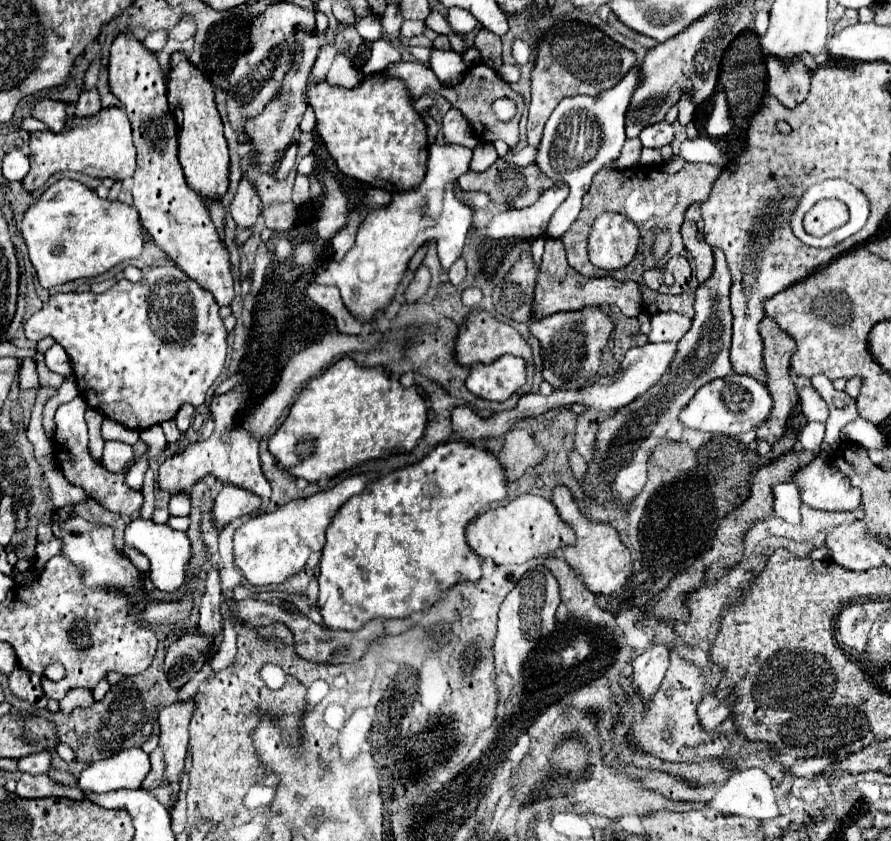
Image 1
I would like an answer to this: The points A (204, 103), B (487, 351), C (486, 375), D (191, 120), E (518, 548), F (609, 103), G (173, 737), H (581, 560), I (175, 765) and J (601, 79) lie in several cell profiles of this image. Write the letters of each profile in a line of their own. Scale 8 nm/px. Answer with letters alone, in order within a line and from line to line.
A D
B
C
E
F
G I
H
J

